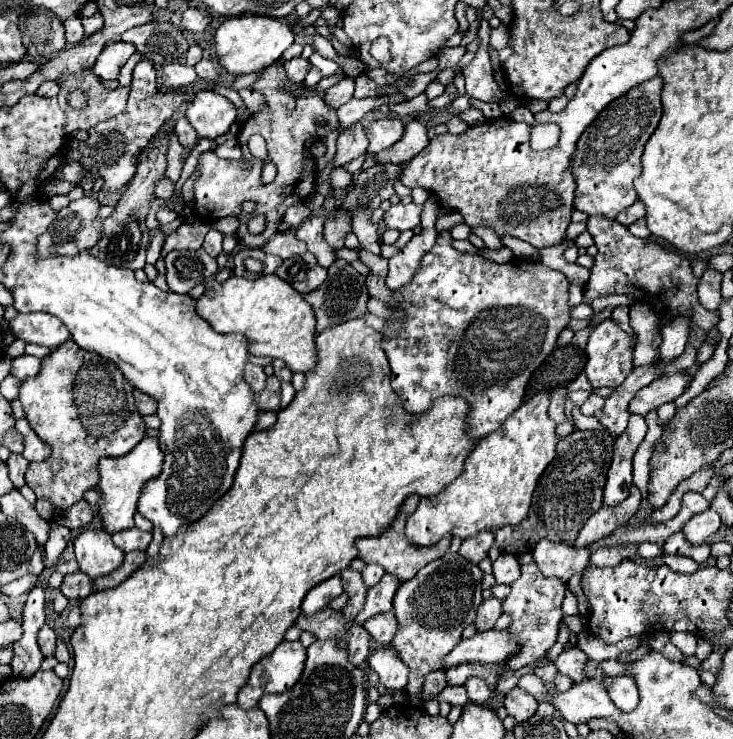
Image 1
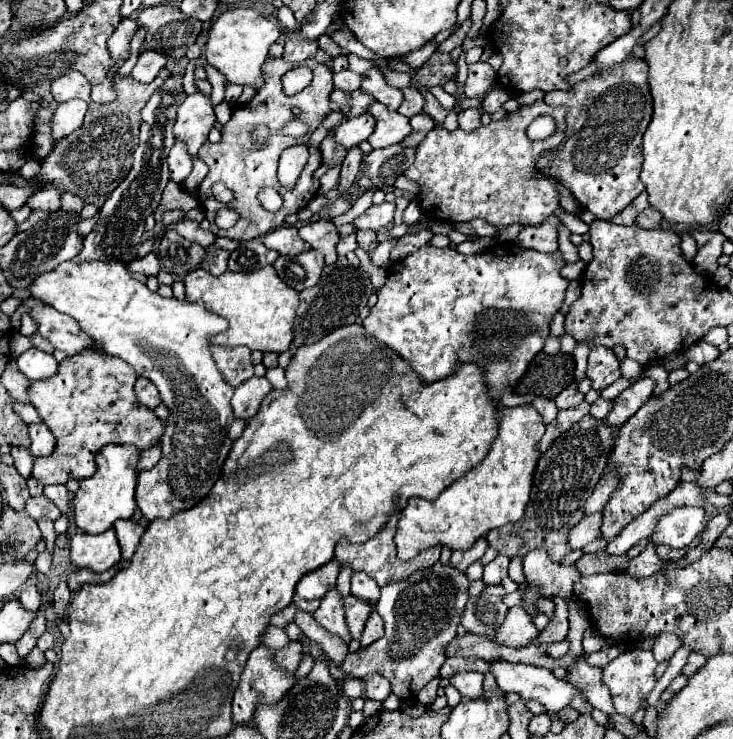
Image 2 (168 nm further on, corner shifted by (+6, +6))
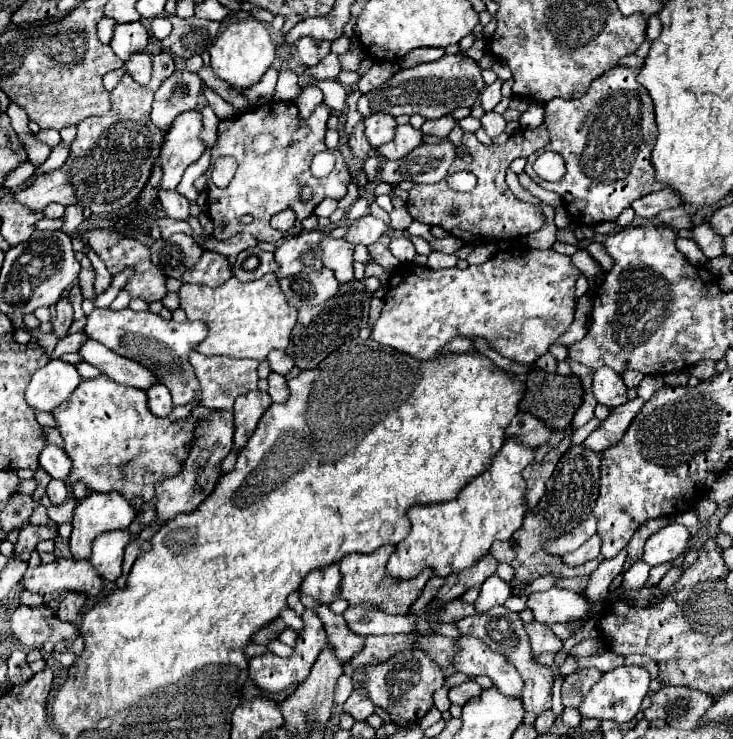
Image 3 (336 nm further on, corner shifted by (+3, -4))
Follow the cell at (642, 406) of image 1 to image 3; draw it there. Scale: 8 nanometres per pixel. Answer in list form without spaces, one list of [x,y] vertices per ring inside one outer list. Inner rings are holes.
[[[634,398],[634,400],[628,400],[626,404],[614,408],[610,412],[610,416],[584,440],[584,448],[600,454],[606,448],[618,444],[620,438],[624,436],[626,428],[630,426],[632,418],[638,414],[638,410],[642,406],[644,406],[644,400],[642,398]]]

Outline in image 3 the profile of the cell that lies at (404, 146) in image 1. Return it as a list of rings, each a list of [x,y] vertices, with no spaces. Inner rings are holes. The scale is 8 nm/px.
[[[442,116],[438,120],[426,120],[426,124],[422,126],[422,132],[424,136],[432,134],[438,138],[446,138],[454,126],[456,126],[456,120],[452,116]]]

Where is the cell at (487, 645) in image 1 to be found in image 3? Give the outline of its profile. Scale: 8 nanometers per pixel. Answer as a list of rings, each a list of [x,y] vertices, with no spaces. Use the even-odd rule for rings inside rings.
[[[532,622],[526,626],[526,632],[530,636],[530,644],[532,644],[532,652],[534,654],[542,654],[542,652],[558,652],[562,650],[564,642],[550,630],[550,626],[546,624],[538,624]]]

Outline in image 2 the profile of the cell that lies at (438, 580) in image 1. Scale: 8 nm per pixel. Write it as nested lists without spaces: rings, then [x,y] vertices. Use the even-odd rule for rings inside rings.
[[[441,562],[417,570],[407,580],[389,582],[381,588],[381,596],[375,606],[385,622],[385,636],[355,654],[349,652],[337,668],[355,678],[363,678],[371,672],[383,674],[389,678],[393,694],[397,694],[401,700],[413,698],[431,678],[439,676],[439,668],[447,660],[445,646],[457,634],[467,600],[467,574]]]

